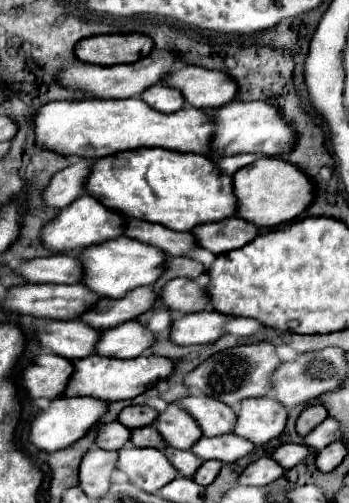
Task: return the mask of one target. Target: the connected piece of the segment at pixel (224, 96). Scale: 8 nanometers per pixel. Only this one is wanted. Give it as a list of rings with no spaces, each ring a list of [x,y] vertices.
[[[196,65],[170,71],[164,83],[178,89],[188,105],[196,109],[214,109],[230,103],[236,95],[236,83],[222,71],[210,71]]]

